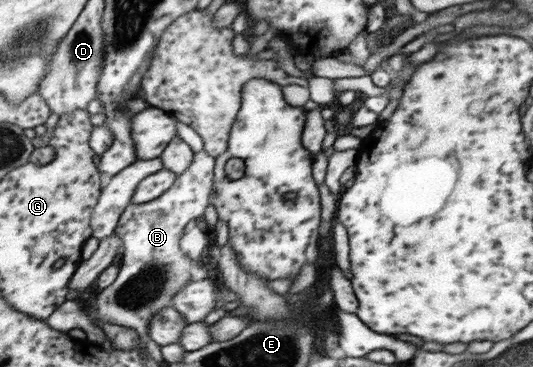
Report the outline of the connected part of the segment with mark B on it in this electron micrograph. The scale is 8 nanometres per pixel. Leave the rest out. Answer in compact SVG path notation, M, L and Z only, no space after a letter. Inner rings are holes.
M203 148L194 154L193 163L189 165L185 173L177 177L177 181L175 181L175 184L169 188L167 192L151 202L145 204L131 203L130 206L127 207L127 210L123 212L119 220L118 228L115 230L115 233L123 239L124 243L119 276L110 287L102 289L98 295L93 297L94 307L97 308L93 320L94 324L99 322L137 329L141 344L145 346L145 344L149 342L151 339L151 319L153 319L155 314L149 314L149 316L147 316L145 314L147 308L151 308L148 312L155 312L157 302L159 302L161 298L167 296L167 298L173 300L177 292L181 291L181 289L189 283L189 280L191 280L191 276L189 276L191 258L182 252L182 238L183 235L186 234L185 226L187 226L191 220L195 220L195 218L199 218L199 216L205 216L205 212L211 203L211 197L214 194L214 176L215 157L209 155L207 149Z

